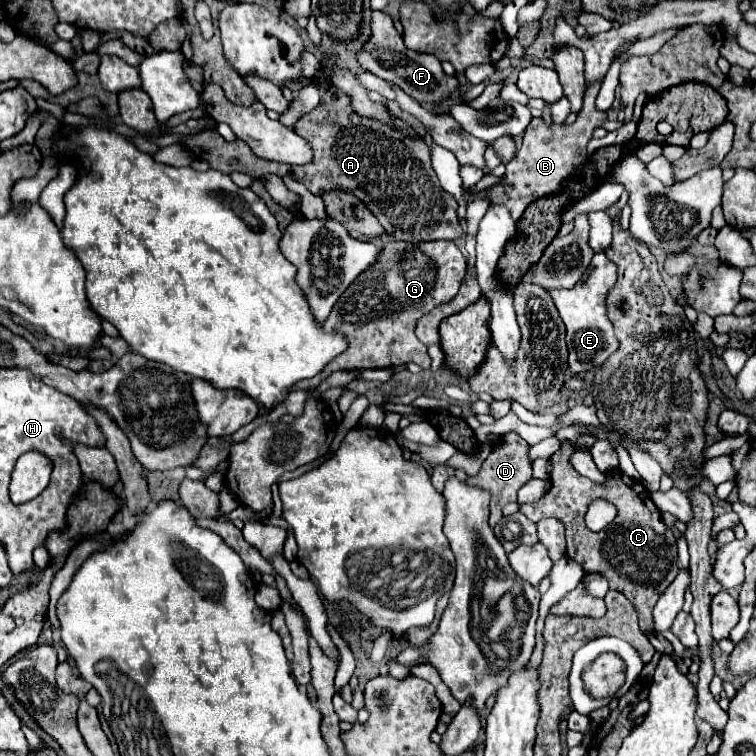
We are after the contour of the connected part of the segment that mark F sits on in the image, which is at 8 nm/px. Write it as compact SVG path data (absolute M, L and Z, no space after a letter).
M374 11L372 21L370 21L370 31L372 33L370 33L368 43L356 55L356 59L364 71L370 71L370 73L378 75L380 79L400 87L414 101L424 103L424 105L440 103L442 97L446 97L448 93L458 89L458 79L450 77L442 71L438 57L428 55L428 53L420 53L420 51L412 51L404 45L402 35L392 25L390 15L382 13L382 11Z

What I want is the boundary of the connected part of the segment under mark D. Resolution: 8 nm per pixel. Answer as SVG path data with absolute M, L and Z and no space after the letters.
M514 431L506 433L500 437L498 443L492 445L492 453L488 455L488 459L484 461L482 469L478 471L478 475L468 477L466 483L484 487L492 493L492 503L490 503L490 523L498 523L502 517L502 507L506 503L516 501L516 493L518 489L528 483L532 479L532 463L528 459L528 443Z

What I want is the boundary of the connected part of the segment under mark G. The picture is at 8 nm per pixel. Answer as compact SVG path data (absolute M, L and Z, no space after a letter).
M428 241L428 243L386 243L380 263L370 267L344 291L334 305L330 317L324 321L324 329L342 331L350 339L348 351L336 357L324 375L306 379L296 389L312 389L324 377L338 369L386 369L404 363L416 363L422 369L430 369L428 347L416 337L416 323L422 315L430 313L440 303L446 303L460 289L460 275L466 271L466 259L452 241Z

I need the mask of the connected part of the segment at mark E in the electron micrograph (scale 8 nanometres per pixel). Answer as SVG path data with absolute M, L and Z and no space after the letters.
M600 253L600 255L592 257L590 267L582 275L582 279L572 287L572 291L568 291L568 289L548 291L550 297L554 299L554 305L560 311L566 331L568 331L568 335L566 335L566 343L568 343L568 351L570 351L568 365L570 365L572 373L576 369L576 373L580 375L594 367L600 367L600 363L604 363L604 359L608 359L618 347L612 323L606 317L606 307L604 307L606 295L614 287L614 283L616 283L616 265L604 253Z

